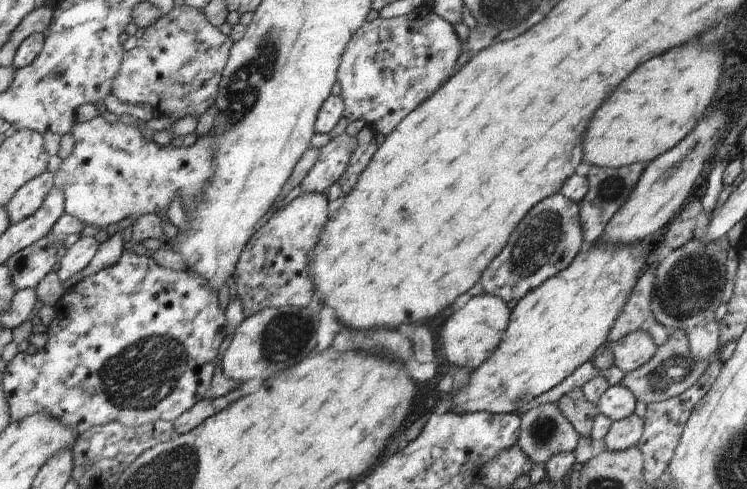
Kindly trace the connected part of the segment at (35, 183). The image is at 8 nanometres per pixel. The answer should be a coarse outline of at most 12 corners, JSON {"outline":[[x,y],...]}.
{"outline":[[46,171],[5,206],[10,224],[36,214],[53,186]]}

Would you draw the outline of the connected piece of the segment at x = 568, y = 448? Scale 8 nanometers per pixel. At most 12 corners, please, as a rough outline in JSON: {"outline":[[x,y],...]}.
{"outline":[[556,402],[519,418],[517,446],[531,463],[573,454],[580,434]]}

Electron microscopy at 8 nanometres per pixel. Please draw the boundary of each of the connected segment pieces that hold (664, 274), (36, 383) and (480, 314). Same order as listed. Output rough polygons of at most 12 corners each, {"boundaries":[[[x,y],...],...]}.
{"boundaries":[[[727,236],[694,238],[658,262],[652,313],[683,329],[696,361],[723,345],[716,320]],[[146,246],[67,289],[6,365],[11,420],[173,421],[226,336]],[[473,296],[440,330],[453,367],[475,371],[498,347],[511,311]]]}

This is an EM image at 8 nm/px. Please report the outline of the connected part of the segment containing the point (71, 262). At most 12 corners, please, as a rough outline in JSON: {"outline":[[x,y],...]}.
{"outline":[[80,235],[56,267],[66,281],[84,270],[100,244]]}

